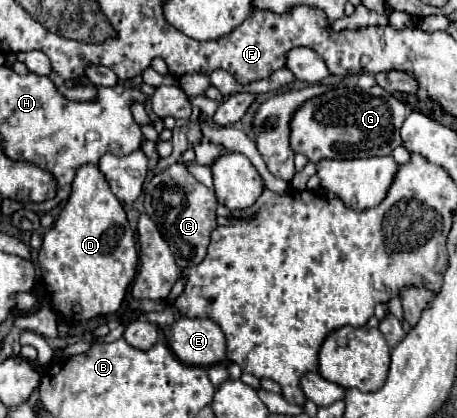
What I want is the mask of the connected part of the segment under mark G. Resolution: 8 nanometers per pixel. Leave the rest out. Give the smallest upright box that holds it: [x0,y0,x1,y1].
[290,85,408,163]

